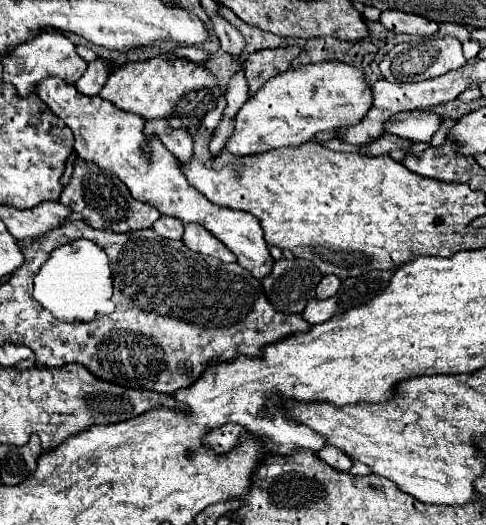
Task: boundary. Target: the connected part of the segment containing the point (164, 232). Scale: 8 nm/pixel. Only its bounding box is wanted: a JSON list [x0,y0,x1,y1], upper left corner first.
[153,217,185,239]

